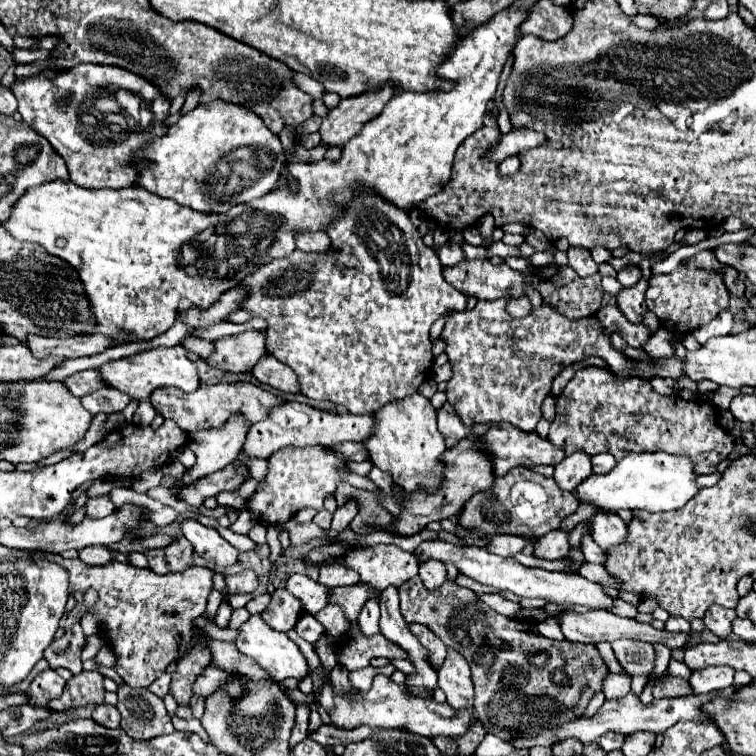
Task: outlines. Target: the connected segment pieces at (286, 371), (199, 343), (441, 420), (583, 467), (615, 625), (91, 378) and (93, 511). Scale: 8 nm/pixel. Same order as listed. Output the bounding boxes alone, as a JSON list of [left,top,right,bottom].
[[250,354,300,392],[182,336,214,358],[438,404,474,448],[554,452,592,492],[558,610,690,650],[64,370,108,396],[86,496,116,518]]

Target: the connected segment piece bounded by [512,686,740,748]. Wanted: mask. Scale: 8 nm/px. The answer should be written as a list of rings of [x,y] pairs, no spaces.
[[[730,686],[730,688],[724,688],[720,692],[710,692],[706,696],[698,696],[698,694],[690,694],[690,696],[684,696],[684,698],[662,698],[662,700],[652,700],[650,704],[642,704],[638,696],[634,696],[632,692],[620,700],[606,700],[604,706],[592,716],[592,718],[578,718],[570,724],[564,724],[560,728],[554,728],[554,730],[544,730],[540,732],[536,738],[526,738],[526,740],[512,740],[512,744],[516,748],[532,748],[532,746],[552,746],[554,742],[560,742],[564,738],[578,738],[580,742],[584,744],[590,744],[594,740],[598,740],[604,732],[622,732],[624,736],[628,734],[634,734],[638,730],[650,730],[650,732],[666,732],[670,726],[674,726],[676,722],[680,720],[694,720],[694,722],[712,722],[710,714],[706,714],[702,710],[702,706],[706,702],[710,702],[712,698],[720,696],[720,698],[726,698],[726,700],[732,700],[736,696],[740,688],[738,686]]]

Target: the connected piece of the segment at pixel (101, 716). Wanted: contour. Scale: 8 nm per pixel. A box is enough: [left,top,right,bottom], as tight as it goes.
[92,704,120,728]

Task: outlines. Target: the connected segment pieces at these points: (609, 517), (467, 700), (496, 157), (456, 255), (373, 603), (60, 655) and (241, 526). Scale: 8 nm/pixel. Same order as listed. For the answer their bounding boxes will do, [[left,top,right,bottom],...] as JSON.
[[592,510,628,550],[438,650,474,710],[486,128,548,164],[438,244,466,266],[358,590,380,636],[44,622,84,674],[230,510,254,534]]

